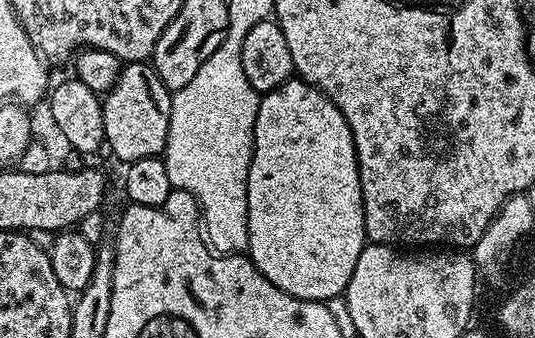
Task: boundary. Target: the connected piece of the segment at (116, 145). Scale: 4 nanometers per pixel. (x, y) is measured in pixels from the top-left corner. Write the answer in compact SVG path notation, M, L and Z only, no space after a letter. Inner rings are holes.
M151 62L124 63L118 81L103 96L104 141L124 165L145 159L160 157L170 133L170 109L173 92L158 77Z

